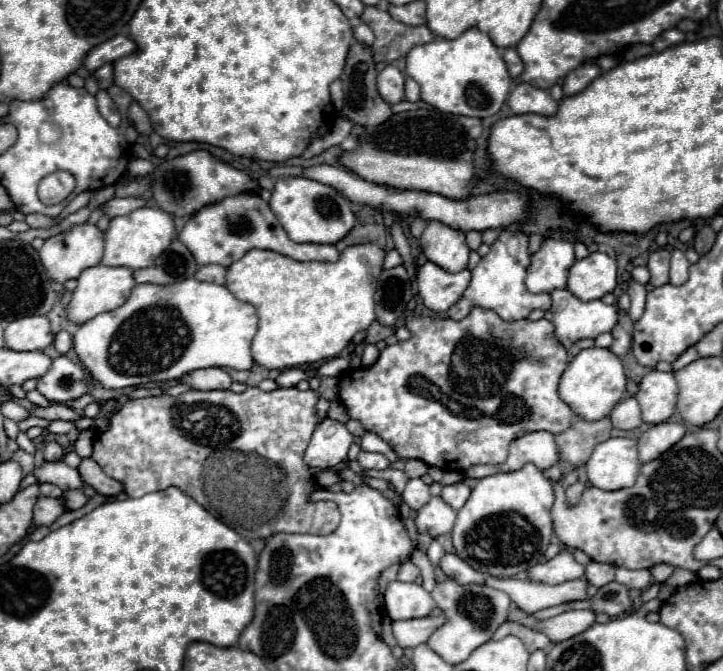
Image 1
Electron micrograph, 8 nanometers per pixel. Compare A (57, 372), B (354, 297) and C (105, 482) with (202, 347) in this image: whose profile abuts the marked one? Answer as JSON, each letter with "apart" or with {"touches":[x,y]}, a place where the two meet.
{"A":{"touches":[84,367]},"B":{"touches":[257,316]},"C":"apart"}

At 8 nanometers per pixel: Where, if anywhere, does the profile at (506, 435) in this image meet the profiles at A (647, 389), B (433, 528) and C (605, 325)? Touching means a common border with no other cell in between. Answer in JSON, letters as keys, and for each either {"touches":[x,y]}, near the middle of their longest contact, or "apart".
{"A":"apart","B":"apart","C":{"touches":[555,337]}}

